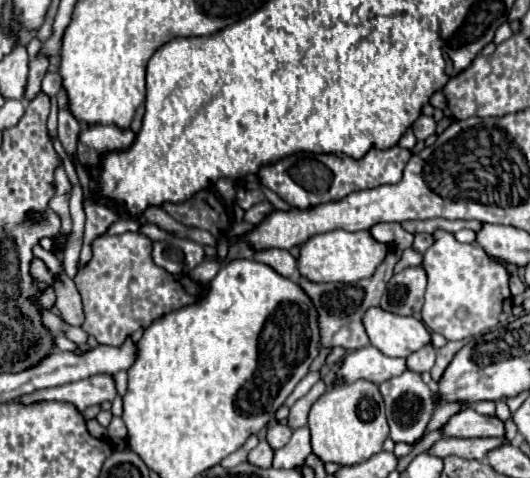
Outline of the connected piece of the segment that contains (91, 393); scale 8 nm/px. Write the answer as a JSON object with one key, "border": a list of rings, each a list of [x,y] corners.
{"border":[[[96,374],[78,382],[70,382],[66,386],[56,386],[54,390],[38,390],[38,394],[26,394],[26,398],[18,398],[20,404],[36,404],[36,402],[66,402],[76,406],[78,412],[94,404],[102,404],[104,400],[114,400],[114,378],[110,374]]]}

